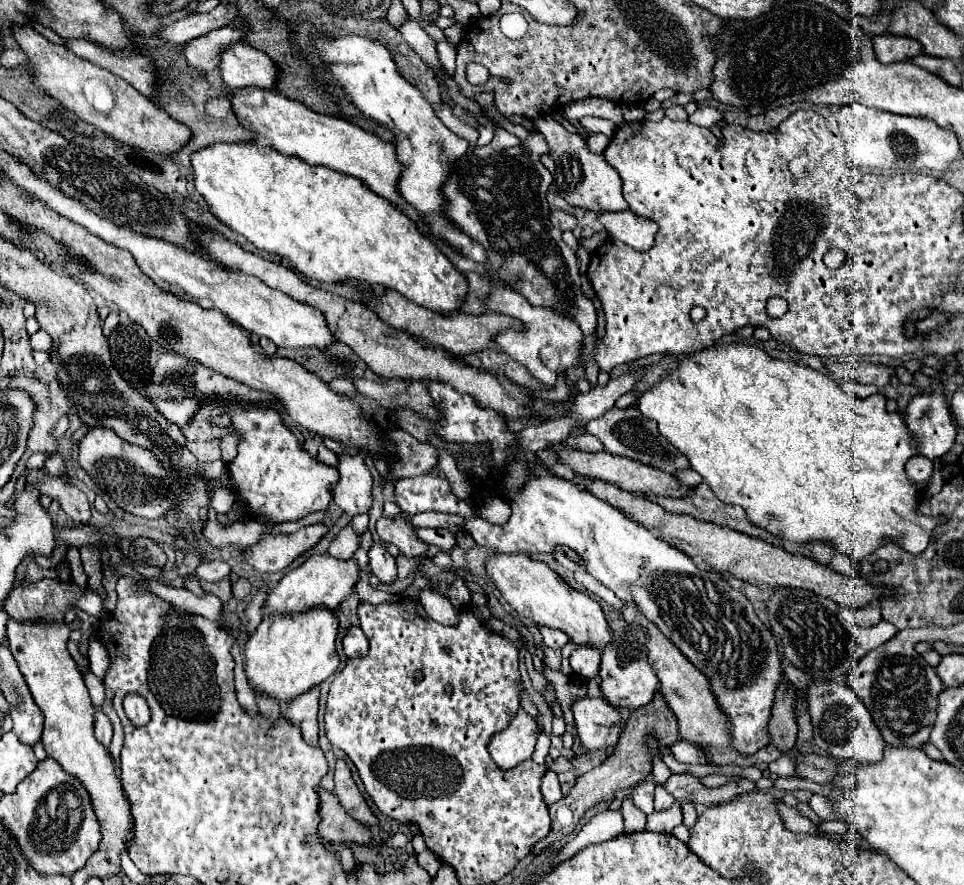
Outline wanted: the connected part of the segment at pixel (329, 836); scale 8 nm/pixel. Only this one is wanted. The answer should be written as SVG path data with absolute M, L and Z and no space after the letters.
M321 788L319 790L319 800L321 800L321 824L319 832L325 842L339 844L339 842L353 842L353 844L367 844L371 840L371 830L353 820L343 806L339 804L337 794Z

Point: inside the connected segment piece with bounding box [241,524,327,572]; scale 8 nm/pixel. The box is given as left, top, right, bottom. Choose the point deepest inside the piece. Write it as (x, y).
(274, 552)

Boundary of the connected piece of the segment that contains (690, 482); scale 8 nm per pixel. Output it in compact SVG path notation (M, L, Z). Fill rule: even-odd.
M685 470L685 472L679 472L679 474L675 474L683 484L687 484L687 486L699 486L701 482L703 482L703 478L695 472L695 470Z

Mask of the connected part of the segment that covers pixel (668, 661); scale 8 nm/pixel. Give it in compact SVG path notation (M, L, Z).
M627 604L623 608L623 616L627 622L631 622L633 626L641 626L647 630L649 634L649 642L647 642L647 650L649 650L649 664L655 668L659 680L661 680L661 694L665 696L669 708L673 710L673 714L677 716L679 722L679 732L683 736L685 742L691 742L699 748L705 750L707 760L713 764L737 764L737 766L753 766L755 762L773 762L781 756L781 752L769 744L765 746L761 752L757 752L755 756L741 756L737 752L733 752L733 748L729 746L729 728L727 728L727 720L725 716L721 716L719 708L717 708L717 700L715 696L711 696L709 692L709 680L705 680L705 676L701 672L697 672L697 668L693 668L693 664L689 664L689 660L685 660L685 656L679 652L679 648L667 640L657 628L655 624L649 624L641 614L637 614L635 604Z

